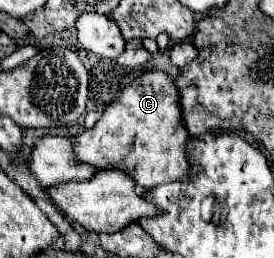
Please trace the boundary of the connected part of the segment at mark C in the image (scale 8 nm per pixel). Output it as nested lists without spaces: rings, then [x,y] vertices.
[[[148,70],[130,82],[118,100],[114,100],[92,130],[84,130],[74,138],[78,160],[98,168],[126,170],[144,190],[164,182],[188,178],[188,144],[190,136],[180,120],[180,96],[176,82],[162,70]]]

